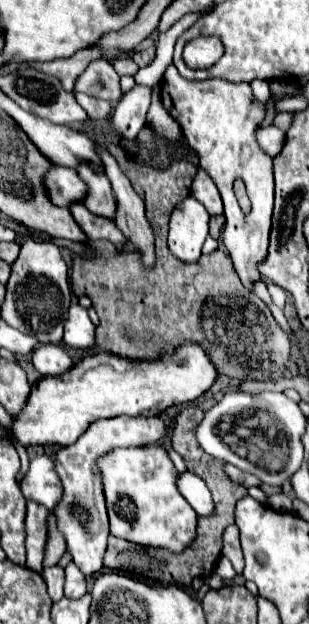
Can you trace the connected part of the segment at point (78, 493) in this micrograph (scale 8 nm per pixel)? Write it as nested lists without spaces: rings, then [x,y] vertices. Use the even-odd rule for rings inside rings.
[[[117,416],[113,420],[97,420],[87,432],[71,446],[61,448],[57,452],[57,474],[63,482],[63,498],[55,508],[57,526],[67,540],[69,554],[73,562],[85,576],[95,576],[103,570],[103,556],[107,548],[109,536],[109,520],[105,510],[105,498],[101,494],[101,472],[97,472],[97,456],[111,452],[115,448],[131,448],[131,446],[147,446],[157,442],[165,434],[165,424],[159,416],[151,418],[133,418],[133,416]]]

